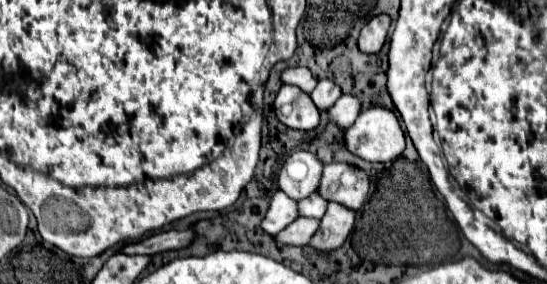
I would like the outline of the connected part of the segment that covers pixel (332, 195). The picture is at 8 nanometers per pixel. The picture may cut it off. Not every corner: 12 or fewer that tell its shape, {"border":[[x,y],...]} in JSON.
{"border":[[346,163],[322,171],[318,193],[358,211],[368,175]]}

